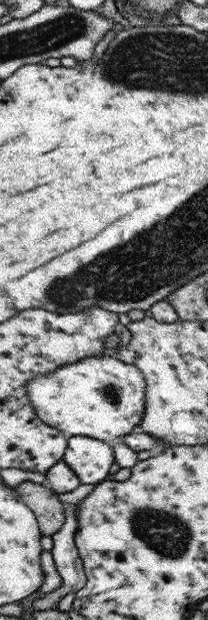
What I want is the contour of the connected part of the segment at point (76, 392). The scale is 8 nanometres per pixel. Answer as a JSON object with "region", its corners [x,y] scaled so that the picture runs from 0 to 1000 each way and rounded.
{"region":[[[495,573],[423,574],[269,600],[173,606],[125,619],[125,634],[168,666],[236,687],[274,689],[327,703],[428,703],[514,713],[668,694],[702,668],[707,623],[663,592]]]}

